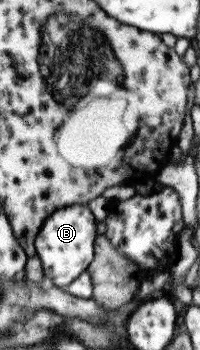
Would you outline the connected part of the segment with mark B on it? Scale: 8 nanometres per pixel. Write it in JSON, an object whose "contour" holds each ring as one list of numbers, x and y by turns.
{"contour":[[75,204,54,211,34,241,34,251,42,262,44,281,64,289,87,272,95,254,96,237,97,220,88,206]]}

